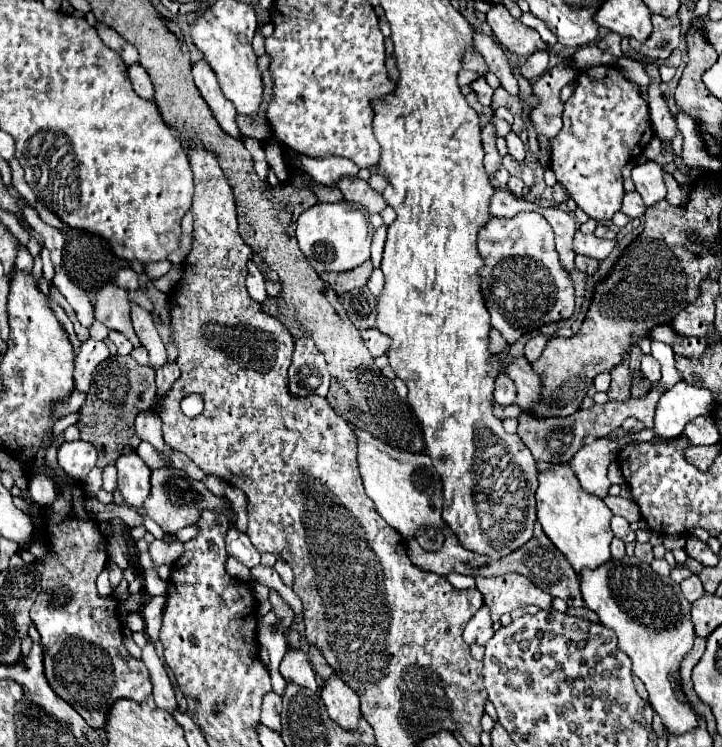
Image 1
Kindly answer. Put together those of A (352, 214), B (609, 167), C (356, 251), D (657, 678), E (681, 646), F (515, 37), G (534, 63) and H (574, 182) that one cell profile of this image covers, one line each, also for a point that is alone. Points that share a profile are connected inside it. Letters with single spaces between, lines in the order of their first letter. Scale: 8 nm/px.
A C
B H
D E
F
G

